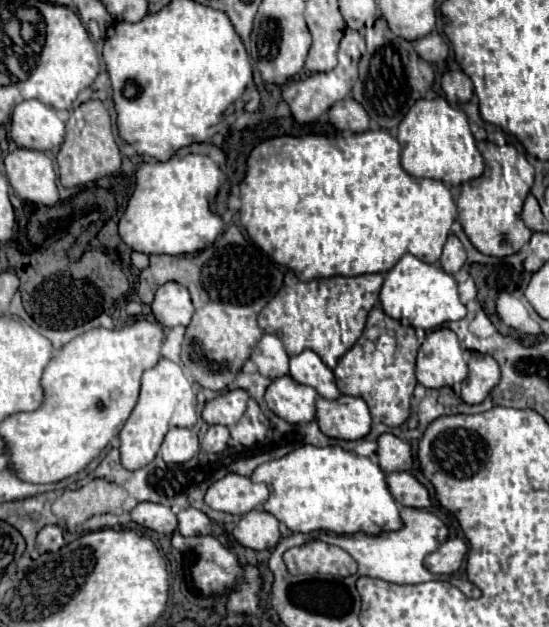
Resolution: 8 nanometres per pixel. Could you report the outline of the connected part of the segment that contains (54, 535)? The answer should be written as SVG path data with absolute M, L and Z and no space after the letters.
M44 526L38 532L38 540L36 540L38 552L56 552L62 548L62 544L64 544L64 538L62 538L60 526Z

